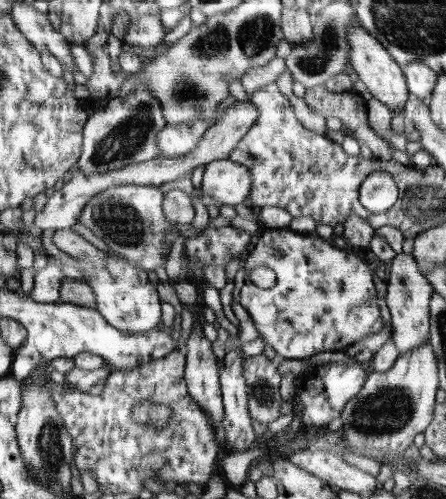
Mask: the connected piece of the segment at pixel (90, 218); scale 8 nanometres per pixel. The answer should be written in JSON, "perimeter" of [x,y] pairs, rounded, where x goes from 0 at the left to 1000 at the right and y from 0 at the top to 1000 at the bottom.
{"perimeter":[[[278,371],[224,383],[188,413],[177,447],[224,475],[251,503],[271,507],[287,523],[309,525],[336,553],[374,527],[368,507],[381,507],[383,495],[372,495],[377,487],[372,479],[359,479],[359,471],[390,447],[372,443],[363,423],[363,391],[350,375]]]}

